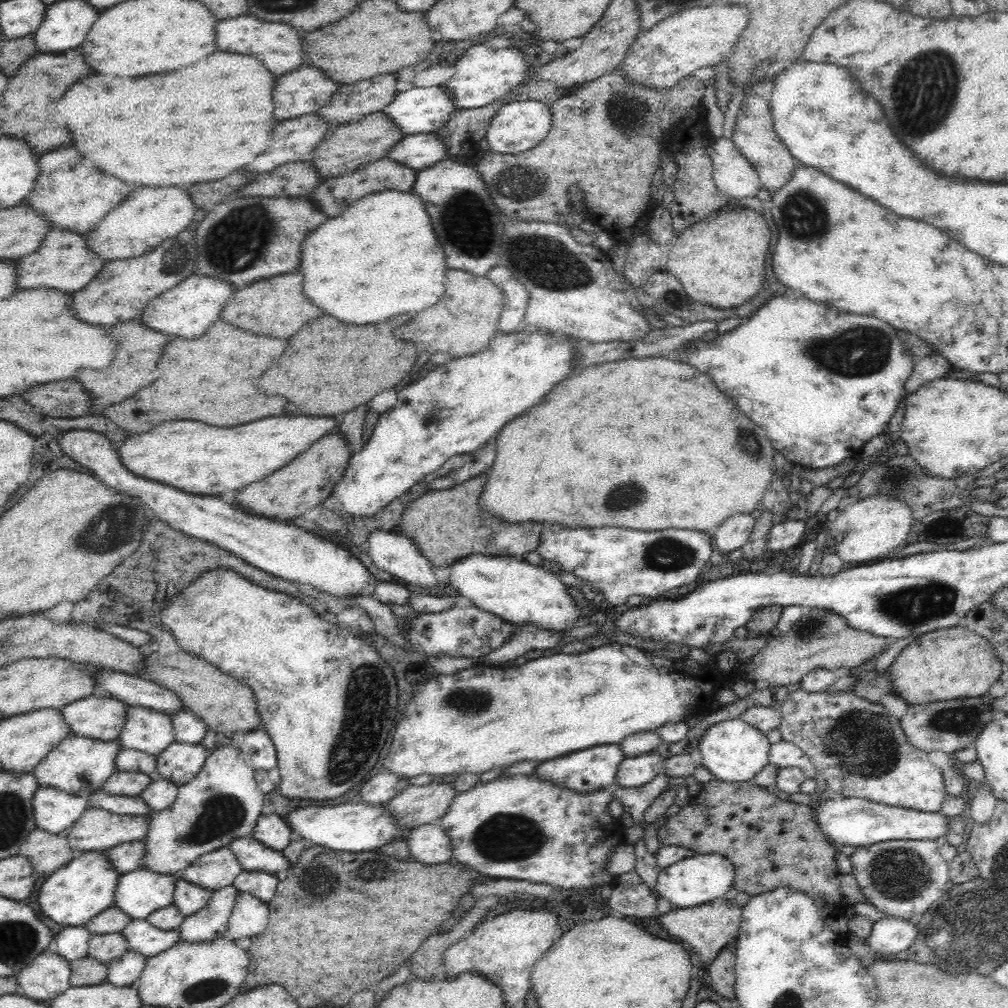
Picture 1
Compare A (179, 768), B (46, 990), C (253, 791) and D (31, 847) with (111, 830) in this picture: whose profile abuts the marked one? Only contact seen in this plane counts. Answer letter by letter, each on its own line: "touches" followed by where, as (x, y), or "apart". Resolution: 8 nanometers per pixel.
A: apart
B: apart
C: touches (148, 828)
D: touches (69, 844)

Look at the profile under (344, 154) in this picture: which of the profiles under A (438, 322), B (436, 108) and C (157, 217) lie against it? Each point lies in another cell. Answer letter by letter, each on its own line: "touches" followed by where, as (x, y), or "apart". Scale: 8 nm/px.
A: apart
B: touches (394, 123)
C: apart

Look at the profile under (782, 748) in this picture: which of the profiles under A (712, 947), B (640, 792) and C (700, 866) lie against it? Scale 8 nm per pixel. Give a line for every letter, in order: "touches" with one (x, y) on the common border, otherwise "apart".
A: apart
B: apart
C: apart

